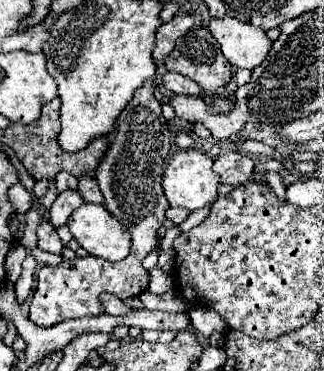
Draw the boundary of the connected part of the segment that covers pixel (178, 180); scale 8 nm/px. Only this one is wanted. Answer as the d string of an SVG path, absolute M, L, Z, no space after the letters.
M179 150L163 172L163 190L169 204L181 206L187 210L211 206L217 200L217 188L219 188L219 178L213 174L211 166L213 166L213 160L207 154L199 150Z

